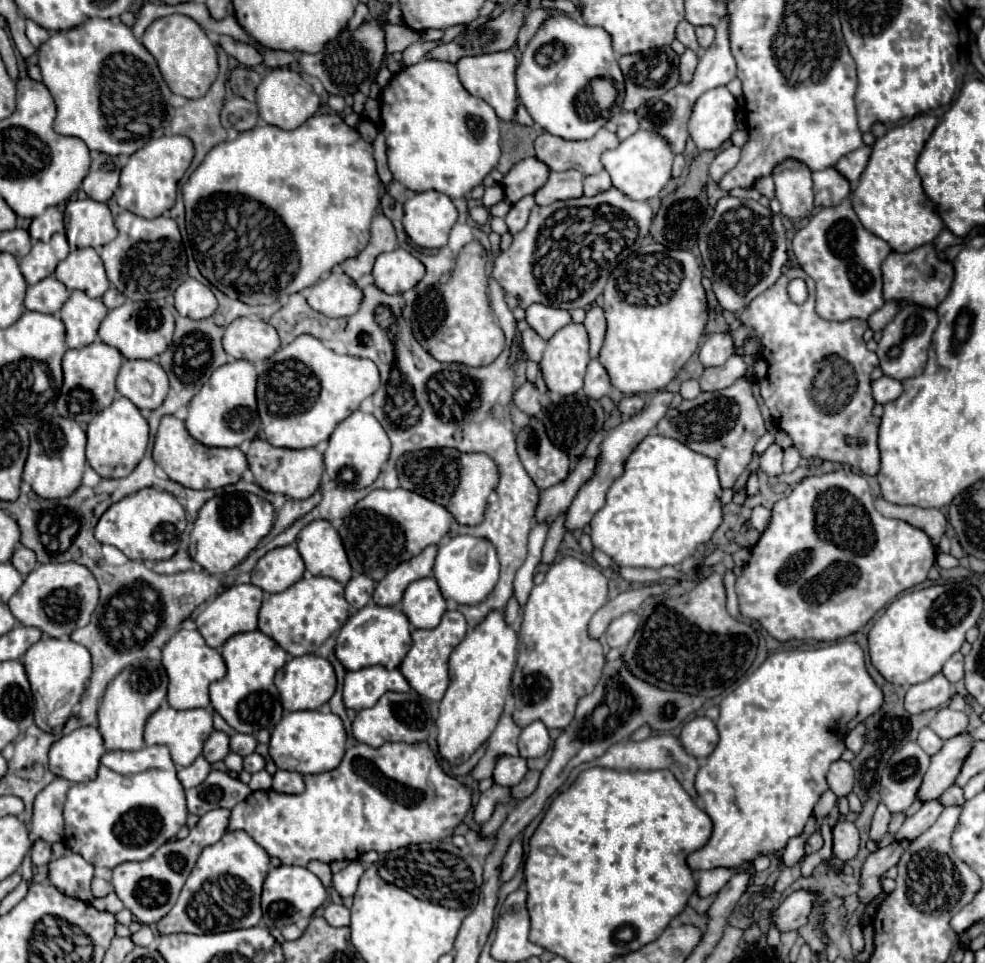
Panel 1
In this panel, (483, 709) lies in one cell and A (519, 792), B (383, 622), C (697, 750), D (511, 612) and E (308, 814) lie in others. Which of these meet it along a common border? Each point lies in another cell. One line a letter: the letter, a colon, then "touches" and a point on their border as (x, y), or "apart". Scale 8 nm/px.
A: apart
B: apart
C: apart
D: touches (506, 620)
E: touches (438, 754)

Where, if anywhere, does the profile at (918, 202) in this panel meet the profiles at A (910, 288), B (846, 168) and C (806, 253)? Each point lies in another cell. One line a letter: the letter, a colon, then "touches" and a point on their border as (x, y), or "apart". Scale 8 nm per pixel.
A: touches (913, 249)
B: touches (865, 166)
C: touches (866, 228)

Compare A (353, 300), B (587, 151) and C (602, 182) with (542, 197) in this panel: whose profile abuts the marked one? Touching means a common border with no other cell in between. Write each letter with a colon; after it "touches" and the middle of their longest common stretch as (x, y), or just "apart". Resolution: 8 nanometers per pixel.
A: apart
B: touches (568, 170)
C: touches (582, 185)

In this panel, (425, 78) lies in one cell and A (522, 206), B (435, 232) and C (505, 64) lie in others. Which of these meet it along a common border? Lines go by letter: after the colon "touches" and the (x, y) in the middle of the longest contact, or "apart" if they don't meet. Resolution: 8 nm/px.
A: apart
B: touches (434, 190)
C: touches (476, 96)

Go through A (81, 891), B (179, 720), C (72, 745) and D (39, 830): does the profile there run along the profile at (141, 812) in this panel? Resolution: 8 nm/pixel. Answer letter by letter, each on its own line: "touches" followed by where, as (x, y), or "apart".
A: touches (83, 858)
B: touches (168, 749)
C: touches (96, 774)
D: touches (62, 813)

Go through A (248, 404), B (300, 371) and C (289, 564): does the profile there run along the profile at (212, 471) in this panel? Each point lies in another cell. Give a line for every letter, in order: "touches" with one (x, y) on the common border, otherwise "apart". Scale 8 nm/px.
A: touches (206, 444)
B: apart
C: apart

